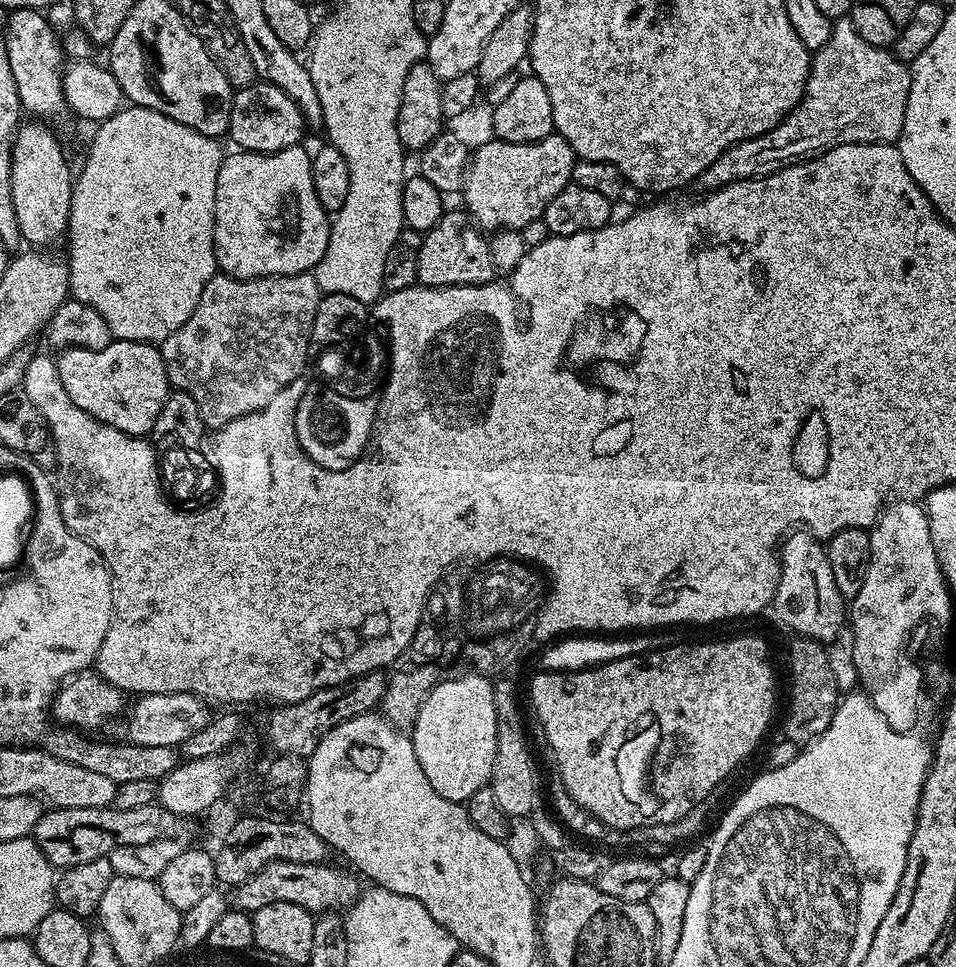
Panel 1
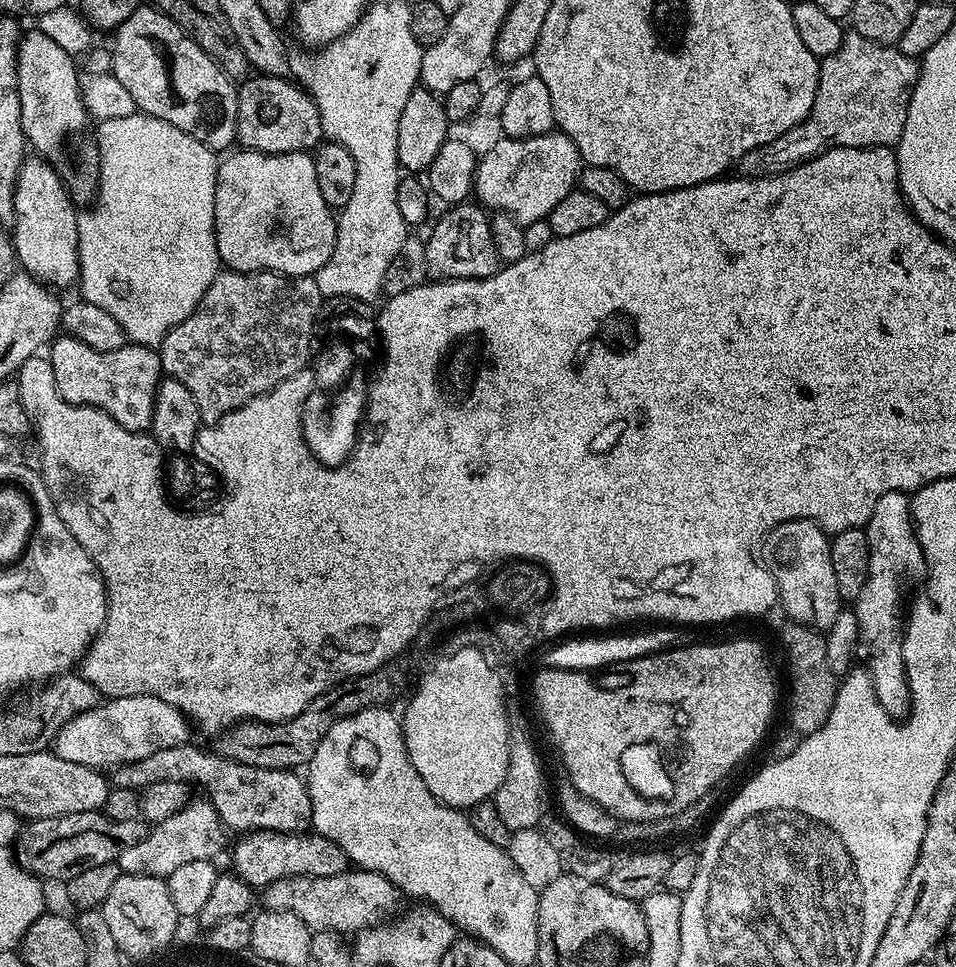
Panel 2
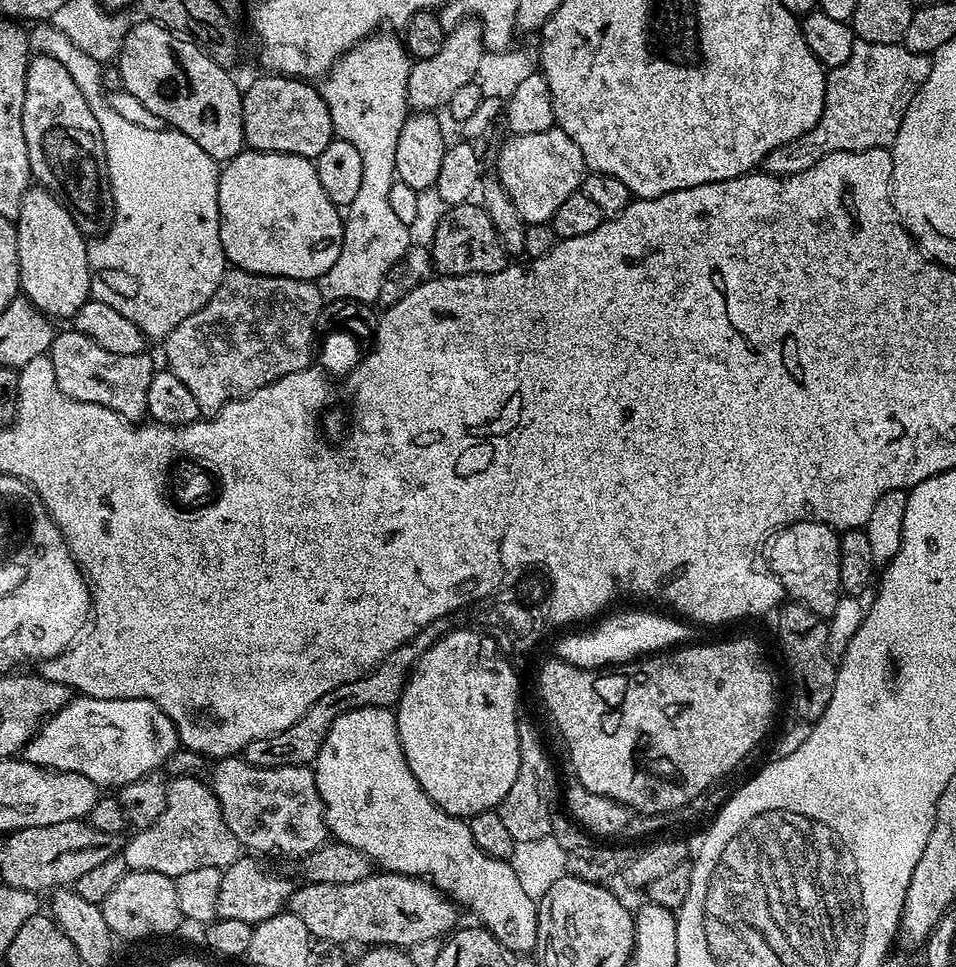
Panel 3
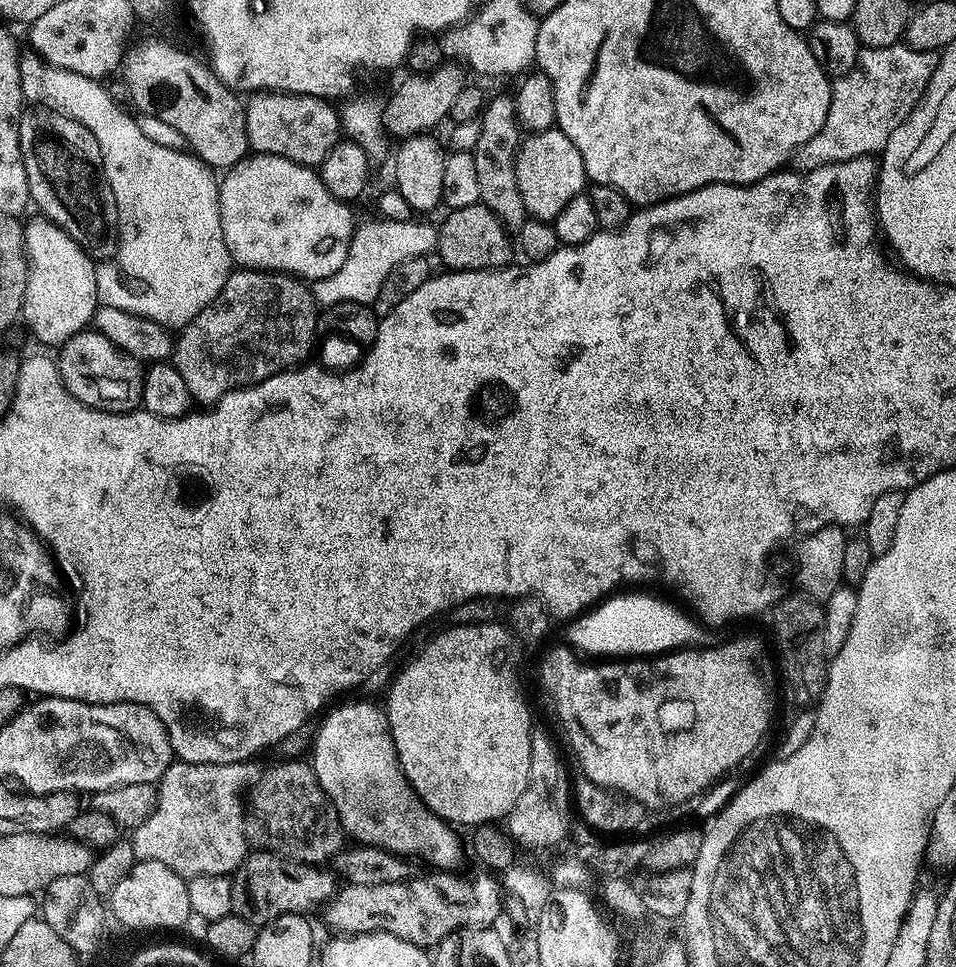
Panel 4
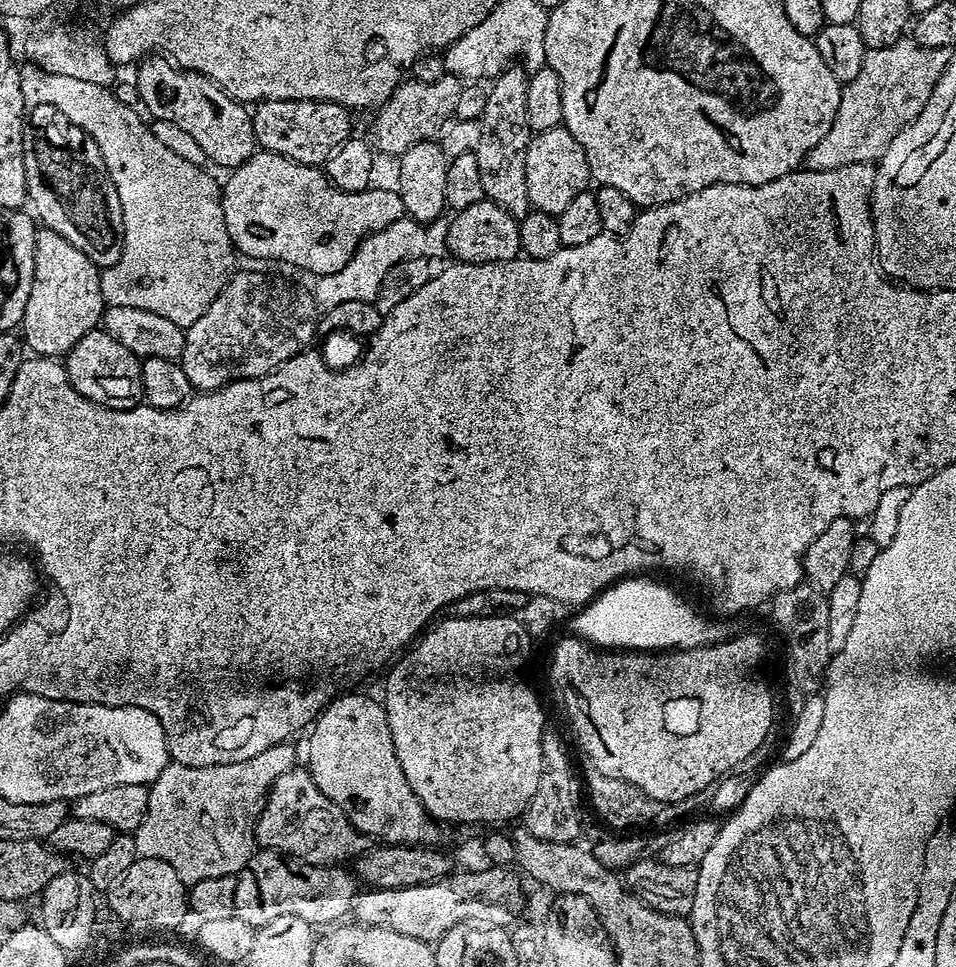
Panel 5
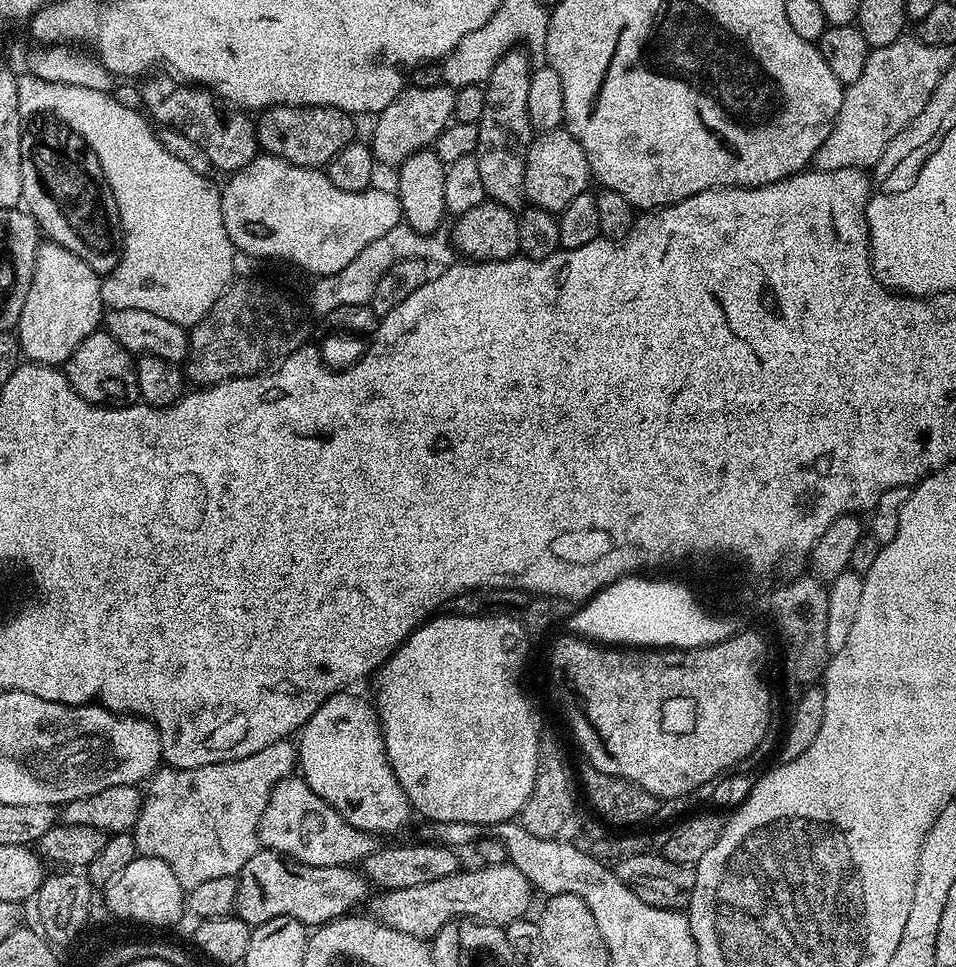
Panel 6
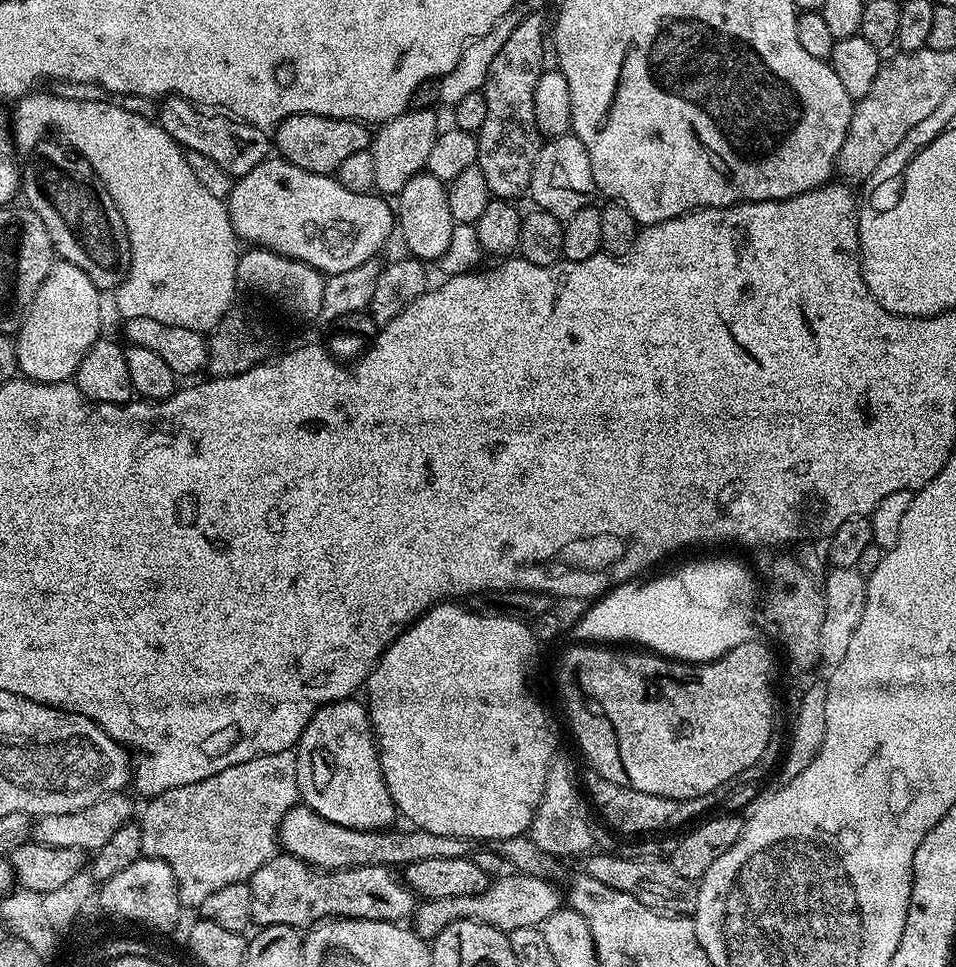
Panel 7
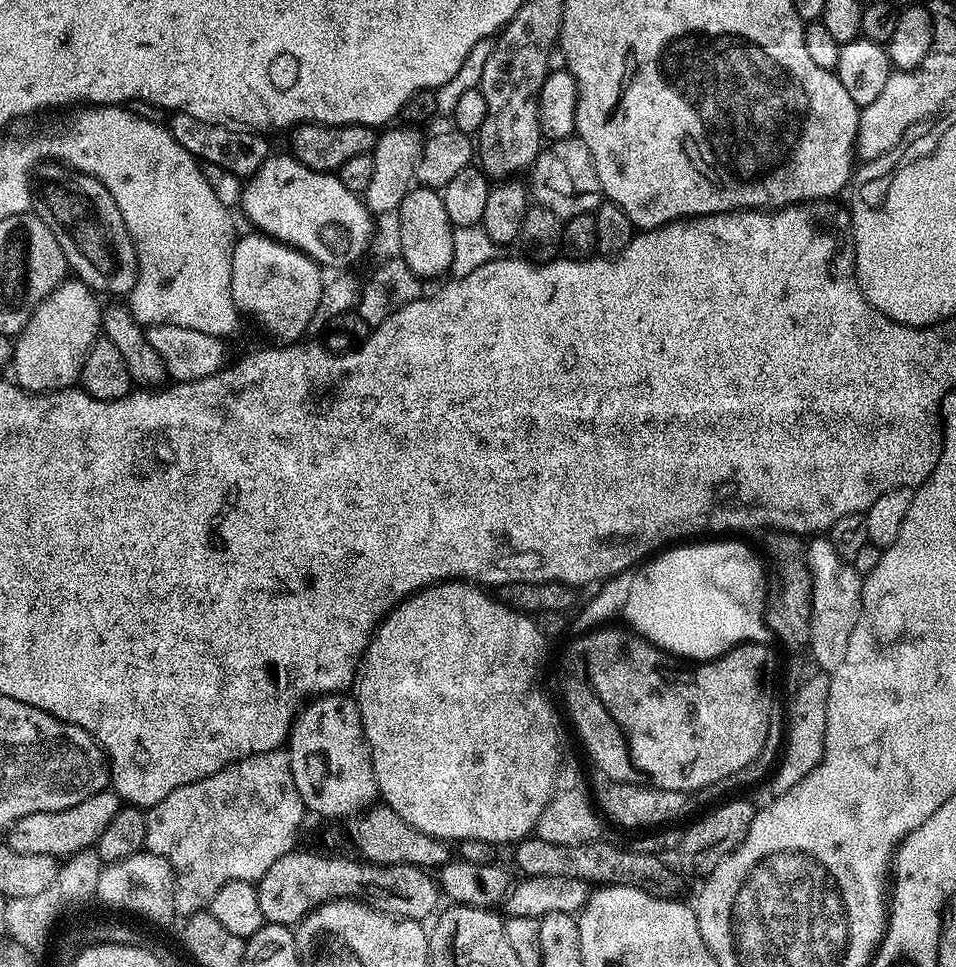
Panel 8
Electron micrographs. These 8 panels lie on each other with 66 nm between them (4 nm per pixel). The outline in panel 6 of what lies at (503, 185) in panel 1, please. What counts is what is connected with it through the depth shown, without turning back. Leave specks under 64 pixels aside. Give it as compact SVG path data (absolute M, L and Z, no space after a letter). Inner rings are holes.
M567 130L541 132L533 139L526 158L524 195L535 207L559 214L578 198L578 194L589 191L589 188L588 154Z

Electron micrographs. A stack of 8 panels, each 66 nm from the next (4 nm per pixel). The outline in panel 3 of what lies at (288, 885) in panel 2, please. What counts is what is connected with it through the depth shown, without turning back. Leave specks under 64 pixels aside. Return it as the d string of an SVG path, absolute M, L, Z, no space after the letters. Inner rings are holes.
M380 870L362 878L362 882L304 882L301 885L293 891L286 908L302 918L306 930L317 941L328 941L339 946L364 944L360 946L395 946L401 950L411 950L426 940L439 941L458 924L457 905L424 878L399 876L397 872Z

